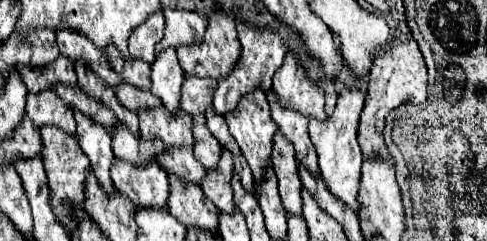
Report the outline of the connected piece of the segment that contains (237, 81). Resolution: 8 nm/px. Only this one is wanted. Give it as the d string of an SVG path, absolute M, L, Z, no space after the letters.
M236 19L236 29L238 29L238 35L240 35L242 53L238 57L238 65L234 65L234 69L230 71L230 77L224 77L222 81L218 81L218 89L214 91L214 101L212 101L214 109L222 115L236 109L236 105L238 105L238 101L244 93L254 91L256 87L270 89L272 75L278 69L278 65L282 65L284 53L286 53L286 47L284 47L278 31L254 29L254 25L246 25L246 21L238 21L238 19Z

